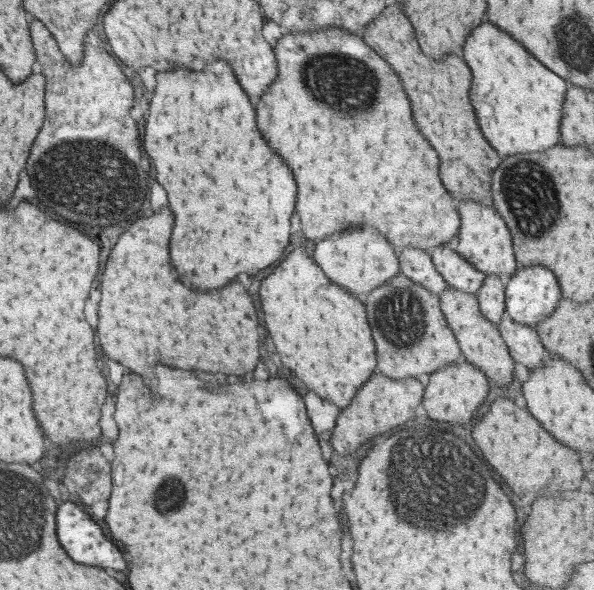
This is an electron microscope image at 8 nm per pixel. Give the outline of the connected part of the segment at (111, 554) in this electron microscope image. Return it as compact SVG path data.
M64 502L58 508L58 514L56 514L56 530L58 530L58 540L60 540L62 548L66 550L66 554L74 562L86 564L86 566L112 568L112 570L124 570L126 568L122 550L118 546L114 546L110 540L106 540L106 536L98 528L98 524L84 510L80 510L80 506L76 506L74 502Z

